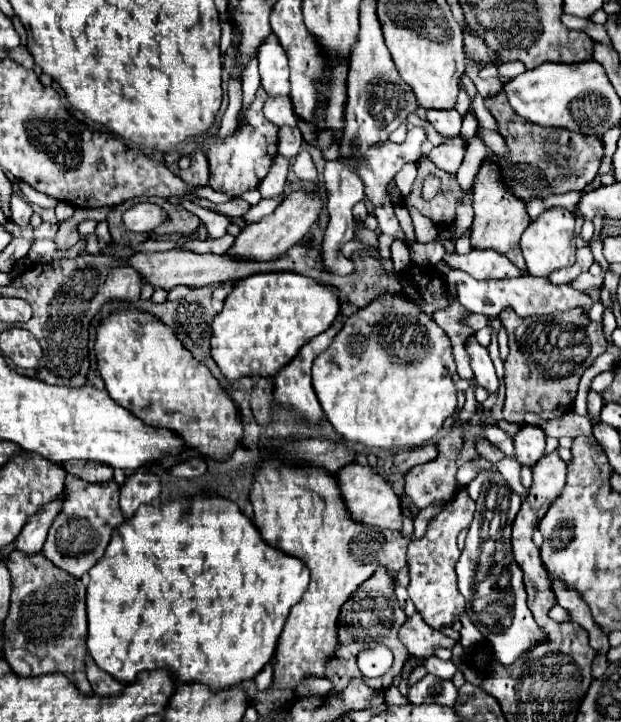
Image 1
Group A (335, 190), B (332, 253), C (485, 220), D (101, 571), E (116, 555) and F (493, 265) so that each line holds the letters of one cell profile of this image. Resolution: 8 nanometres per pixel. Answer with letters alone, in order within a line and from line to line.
A B
C
D E
F

